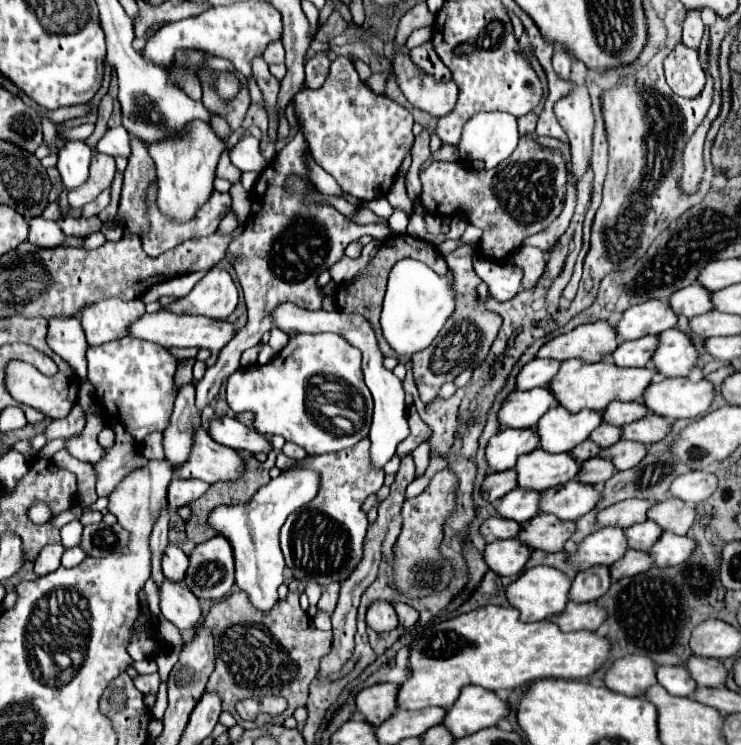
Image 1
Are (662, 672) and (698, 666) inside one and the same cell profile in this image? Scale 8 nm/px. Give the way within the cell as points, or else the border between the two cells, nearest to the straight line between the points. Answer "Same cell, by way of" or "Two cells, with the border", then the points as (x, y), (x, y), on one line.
Two cells, with the border (686, 666), (688, 672), (691, 674), (691, 677), (693, 677), (693, 679), (697, 682), (698, 686)

